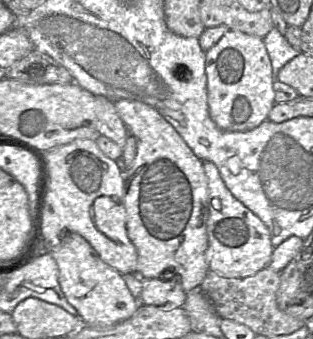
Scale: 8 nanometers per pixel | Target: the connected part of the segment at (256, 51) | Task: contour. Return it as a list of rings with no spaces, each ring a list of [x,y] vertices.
[[[229,29],[205,53],[207,102],[214,123],[224,131],[248,131],[268,119],[275,104],[272,65],[262,38]]]

